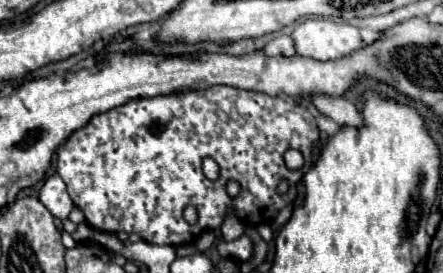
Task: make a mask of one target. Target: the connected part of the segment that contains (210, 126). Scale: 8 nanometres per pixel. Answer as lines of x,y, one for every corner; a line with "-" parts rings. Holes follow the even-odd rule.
212,86
212,88
206,88
206,90
184,90
184,92
174,92
174,94
168,94
168,96
154,96
154,98
134,98
122,106
116,106
112,108
110,112
104,112
104,114
98,114
94,116
88,126
76,130
60,148
58,148
58,174
60,178
66,182
68,186
68,194
74,202
74,206
78,206
84,216
86,216
86,222
96,228
96,230
102,230
102,232
136,232
142,240
150,242
150,244
170,244
170,246
192,246
198,242
200,234
202,232
208,232
208,230
218,230
228,214
228,210
234,210
234,214
246,224
246,226
260,226
260,224
272,224
278,216
278,212
296,198
298,190
298,182
302,180
304,176
304,168
298,170
298,172
290,172
286,166
284,166
284,160
282,160
282,154
288,150
288,148
296,148
296,150
302,150
304,158
306,158
306,168
312,164
308,160
312,160
312,148
314,144
320,140
320,132
318,132
318,126
316,126
316,120
314,116
300,104
296,104
294,98
286,98
286,96
268,96
268,94
262,94
262,92
250,92
250,90
240,90
240,88
232,88
232,86
-
210,156
216,160
216,164
220,166
220,176
218,180
208,180
202,172
202,160
-
280,178
286,178
290,182
290,192
288,196
280,196
276,192
276,186
280,182
-
230,180
236,180
240,184
240,192
238,196
230,196
228,190
226,190
226,184
-
186,206
194,206
198,210
198,222
196,224
188,224
184,220
184,208

